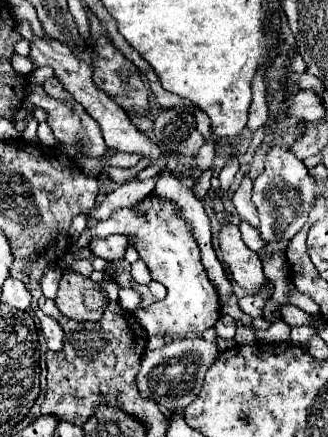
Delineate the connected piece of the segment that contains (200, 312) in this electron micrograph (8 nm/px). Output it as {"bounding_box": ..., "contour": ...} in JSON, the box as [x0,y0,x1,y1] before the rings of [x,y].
{"bounding_box":[77,194,221,334],"contour":[[[149,194],[141,198],[131,208],[121,208],[113,212],[107,220],[97,222],[95,228],[85,230],[83,236],[77,240],[79,248],[85,248],[93,236],[109,236],[109,234],[123,234],[129,238],[129,244],[135,246],[139,258],[147,264],[151,278],[163,282],[167,288],[167,298],[155,302],[149,308],[133,312],[137,322],[147,330],[147,334],[199,334],[211,326],[221,316],[221,306],[215,294],[215,286],[211,286],[207,272],[203,270],[199,258],[199,246],[187,222],[179,216],[179,206],[175,202],[163,202],[163,198],[155,198]]]}

